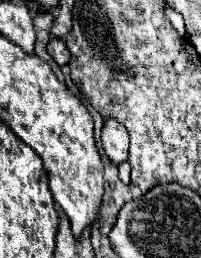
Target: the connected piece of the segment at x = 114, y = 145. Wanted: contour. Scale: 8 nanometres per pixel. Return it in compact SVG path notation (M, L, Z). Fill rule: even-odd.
M115 118L105 120L103 132L101 132L101 142L103 142L105 154L115 164L121 164L121 162L127 160L127 154L129 154L129 134L127 134L125 126L119 120L115 120Z

